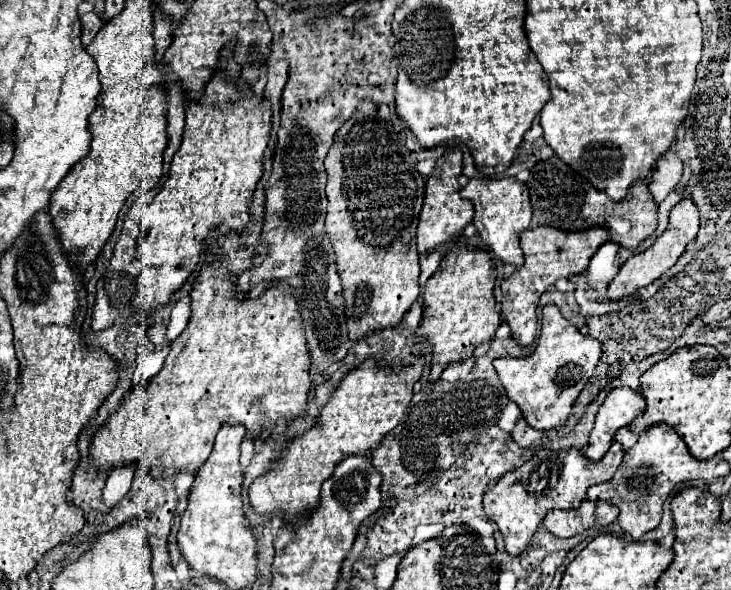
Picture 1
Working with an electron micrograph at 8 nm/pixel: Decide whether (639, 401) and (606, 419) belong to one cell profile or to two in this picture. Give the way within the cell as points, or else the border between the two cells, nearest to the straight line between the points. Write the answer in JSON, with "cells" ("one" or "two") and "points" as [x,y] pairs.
{"cells":"one","points":[[622,407]]}

